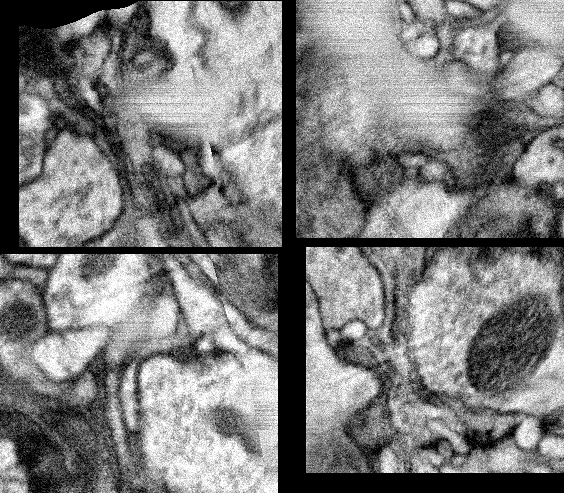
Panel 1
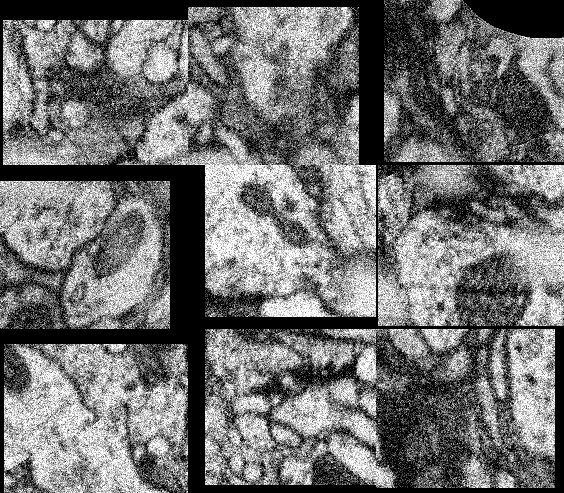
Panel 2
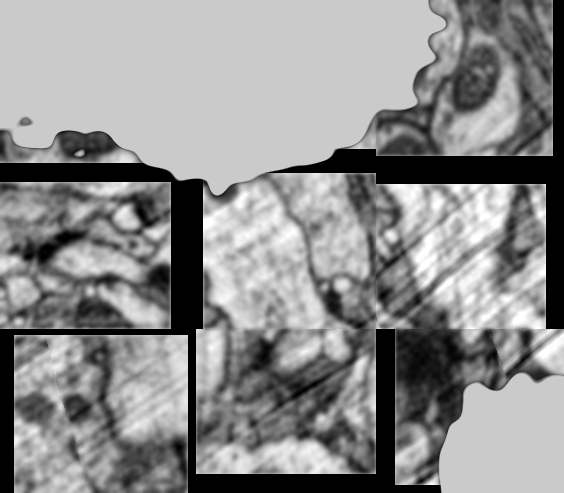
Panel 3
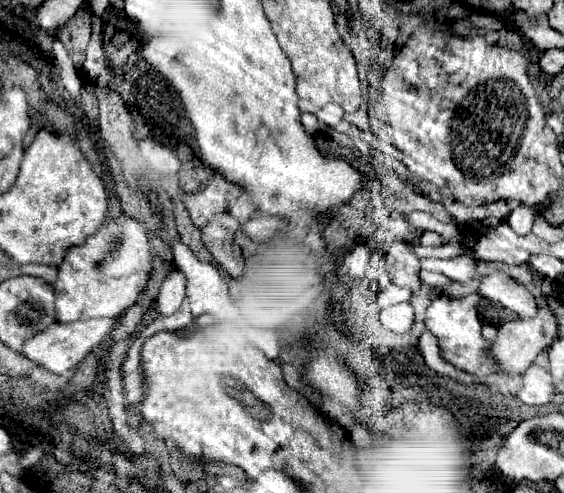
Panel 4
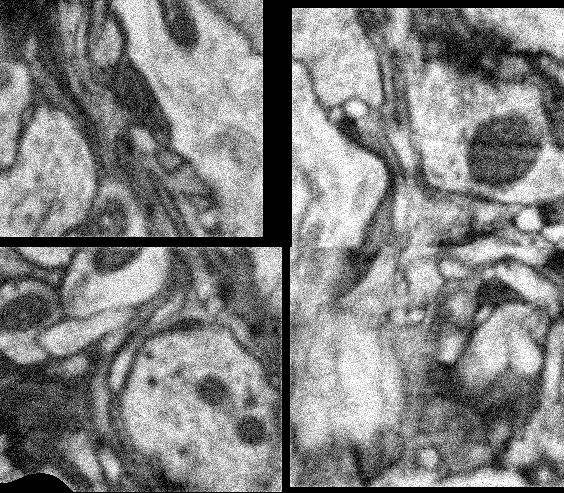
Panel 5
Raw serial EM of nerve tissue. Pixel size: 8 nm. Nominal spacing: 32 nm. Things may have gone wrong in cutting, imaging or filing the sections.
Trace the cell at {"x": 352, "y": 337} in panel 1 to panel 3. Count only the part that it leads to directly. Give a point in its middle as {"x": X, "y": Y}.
{"x": 341, "y": 285}

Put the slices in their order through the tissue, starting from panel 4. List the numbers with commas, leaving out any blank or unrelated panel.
4, 1, 2, 5, 3

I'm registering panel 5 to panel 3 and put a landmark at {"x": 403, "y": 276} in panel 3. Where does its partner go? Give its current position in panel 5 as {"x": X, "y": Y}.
{"x": 242, "y": 274}

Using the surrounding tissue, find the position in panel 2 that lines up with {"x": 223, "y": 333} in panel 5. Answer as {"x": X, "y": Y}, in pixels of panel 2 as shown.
{"x": 221, "y": 152}

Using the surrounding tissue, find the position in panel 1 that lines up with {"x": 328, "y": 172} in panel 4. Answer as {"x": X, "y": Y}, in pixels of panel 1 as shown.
{"x": 346, "y": 378}

